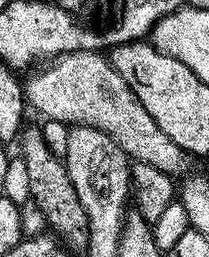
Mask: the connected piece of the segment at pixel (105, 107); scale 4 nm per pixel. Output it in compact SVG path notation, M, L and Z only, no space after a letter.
M103 52L64 53L36 71L23 86L23 96L31 108L33 105L41 113L41 118L60 121L67 127L88 125L105 133L135 163L150 163L150 167L169 175L187 171L190 155L150 119L150 111L138 103L138 95L130 91L126 79L118 75Z

